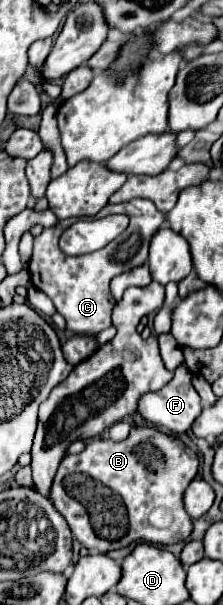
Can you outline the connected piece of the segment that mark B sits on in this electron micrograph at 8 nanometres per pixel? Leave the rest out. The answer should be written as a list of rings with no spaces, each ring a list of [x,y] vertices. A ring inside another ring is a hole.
[[[132,427],[124,441],[94,437],[82,453],[66,455],[54,477],[50,499],[86,549],[108,553],[136,541],[172,545],[188,539],[192,533],[192,519],[184,509],[182,497],[196,471],[196,453],[178,437],[154,427]],[[80,473],[92,477],[98,487],[92,489],[90,485],[90,489],[80,489],[84,487],[80,485]],[[102,485],[108,489],[100,489]]]

